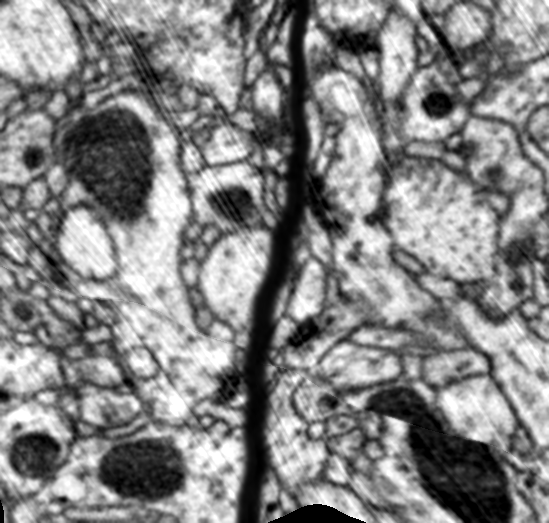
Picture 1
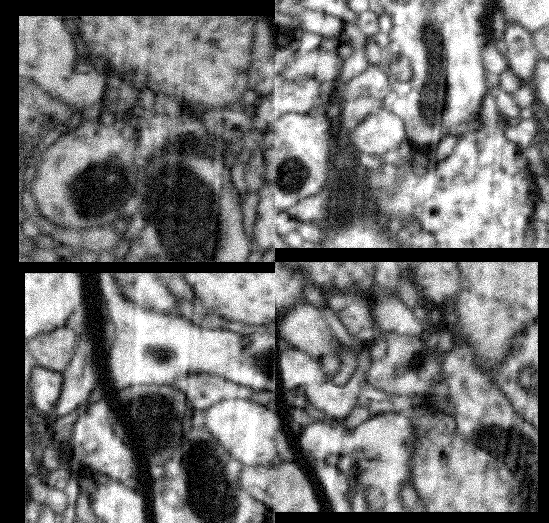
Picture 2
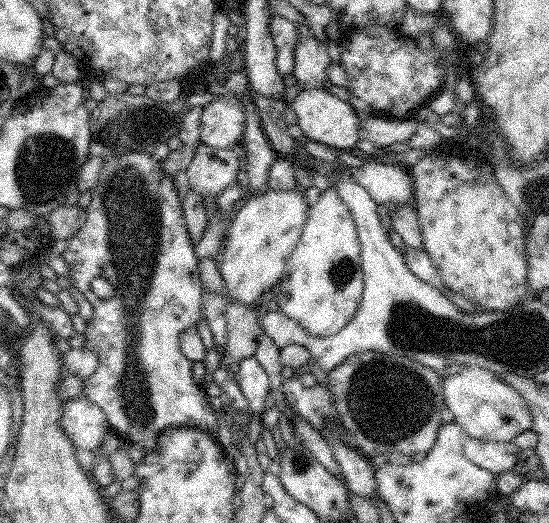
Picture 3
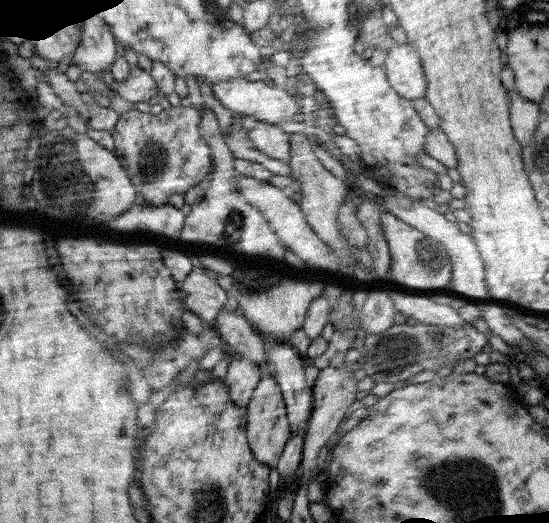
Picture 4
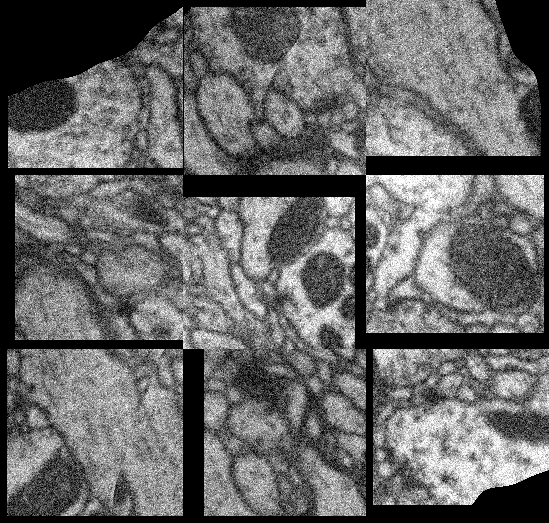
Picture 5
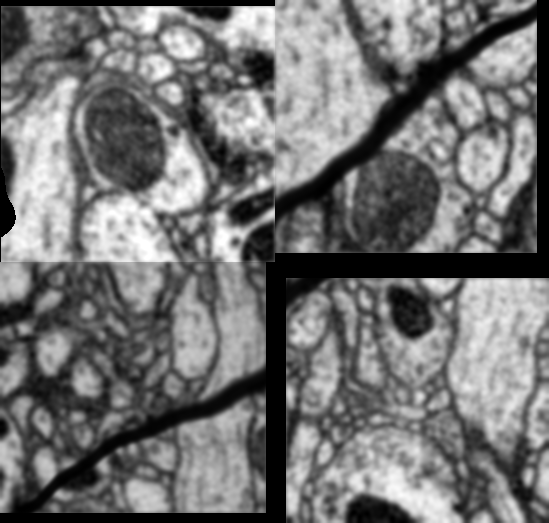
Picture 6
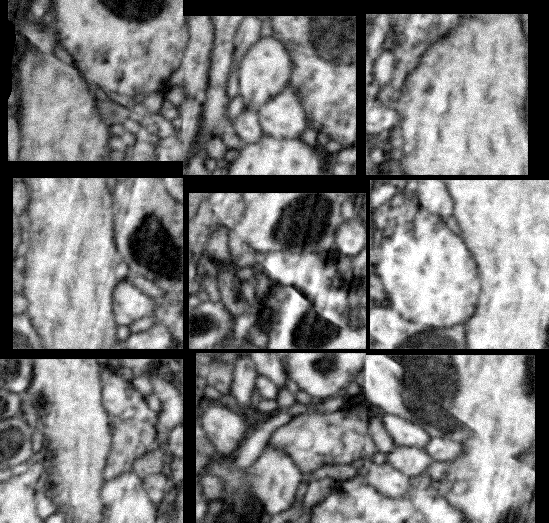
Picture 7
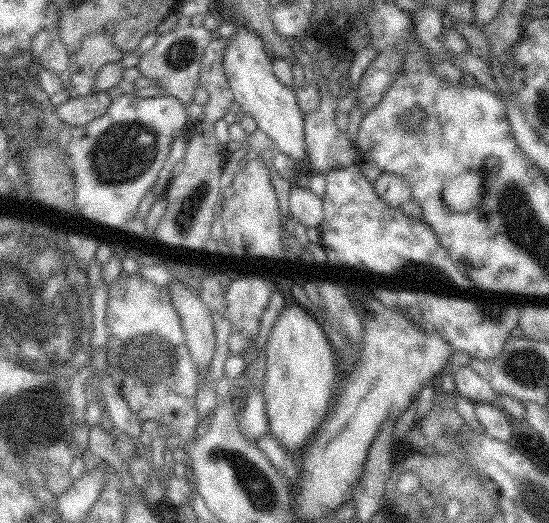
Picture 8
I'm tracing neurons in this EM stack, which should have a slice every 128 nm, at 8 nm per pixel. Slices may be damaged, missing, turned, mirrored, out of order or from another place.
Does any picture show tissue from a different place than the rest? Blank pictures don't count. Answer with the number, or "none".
8

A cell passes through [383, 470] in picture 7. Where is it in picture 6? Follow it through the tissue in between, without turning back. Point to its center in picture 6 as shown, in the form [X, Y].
[177, 40]

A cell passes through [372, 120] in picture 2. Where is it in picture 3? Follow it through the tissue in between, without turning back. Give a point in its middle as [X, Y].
[84, 421]

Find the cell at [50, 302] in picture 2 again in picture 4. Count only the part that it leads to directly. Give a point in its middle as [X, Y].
[274, 288]

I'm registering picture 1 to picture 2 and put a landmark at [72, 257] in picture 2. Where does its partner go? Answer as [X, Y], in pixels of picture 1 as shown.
[5, 219]

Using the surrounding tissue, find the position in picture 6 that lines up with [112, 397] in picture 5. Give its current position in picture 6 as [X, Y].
[197, 488]

